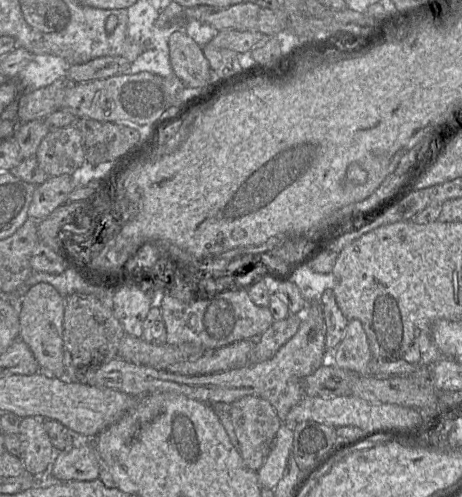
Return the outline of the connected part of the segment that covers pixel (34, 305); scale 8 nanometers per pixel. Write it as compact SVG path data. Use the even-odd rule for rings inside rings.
M37 283L19 300L19 339L24 341L34 354L40 371L57 379L65 379L63 356L63 319L65 297L50 284Z

